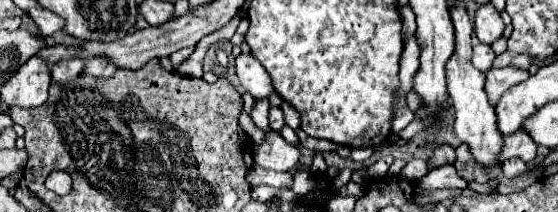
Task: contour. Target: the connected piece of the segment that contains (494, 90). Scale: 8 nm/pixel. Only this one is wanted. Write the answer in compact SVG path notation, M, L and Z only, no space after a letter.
M512 66L488 70L488 72L486 72L486 94L488 94L488 98L490 98L490 104L496 106L496 102L500 100L500 96L502 96L508 88L520 84L520 82L526 80L528 76L530 76L530 74L528 74L526 70L518 70L518 68L512 68Z

